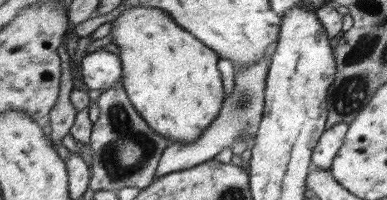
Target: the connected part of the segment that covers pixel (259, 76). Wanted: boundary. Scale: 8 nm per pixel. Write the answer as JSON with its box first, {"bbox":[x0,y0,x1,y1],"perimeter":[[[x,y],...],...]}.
{"bbox":[153,41,276,179],"perimeter":[[[276,41],[266,46],[263,56],[258,58],[253,64],[250,64],[243,70],[234,70],[233,87],[230,94],[224,94],[217,116],[200,132],[200,135],[189,144],[180,142],[170,142],[165,148],[155,169],[153,179],[158,179],[166,173],[177,172],[189,167],[194,167],[202,162],[213,160],[222,149],[230,149],[232,143],[237,139],[239,133],[251,135],[254,138],[259,121],[261,120],[263,103],[265,77],[270,61],[270,56],[275,50]]]}

